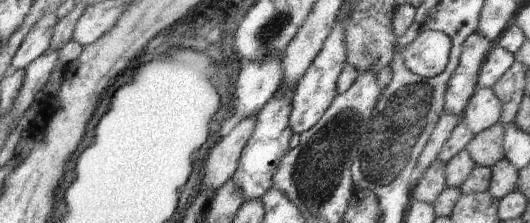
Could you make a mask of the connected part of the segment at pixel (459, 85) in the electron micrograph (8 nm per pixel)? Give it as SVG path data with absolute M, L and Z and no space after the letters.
M474 32L468 36L466 42L463 42L458 66L449 78L444 95L446 112L454 116L463 114L478 85L480 67L492 47L491 44L490 40L480 32Z

